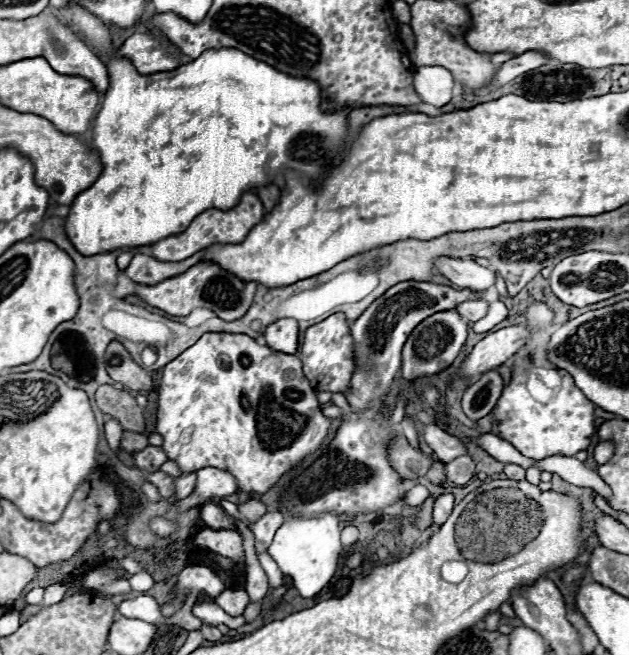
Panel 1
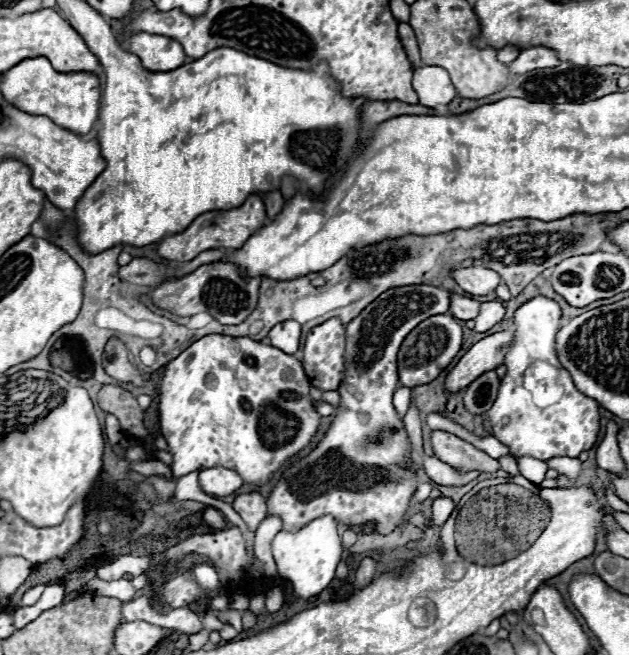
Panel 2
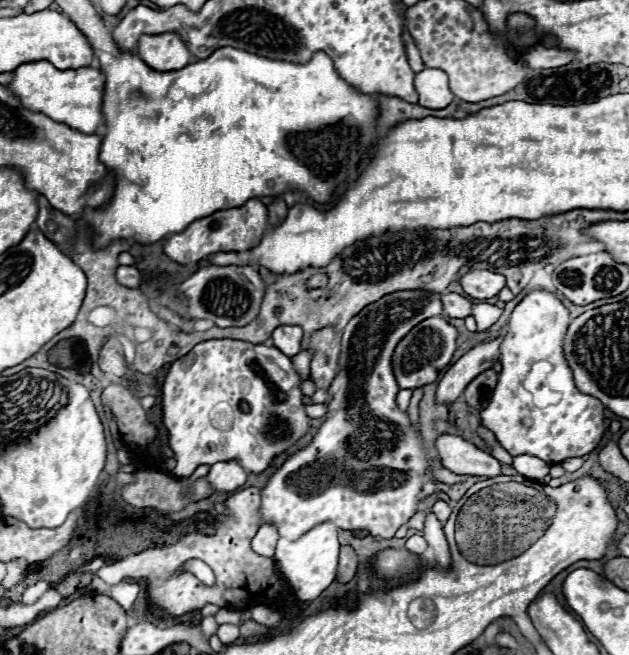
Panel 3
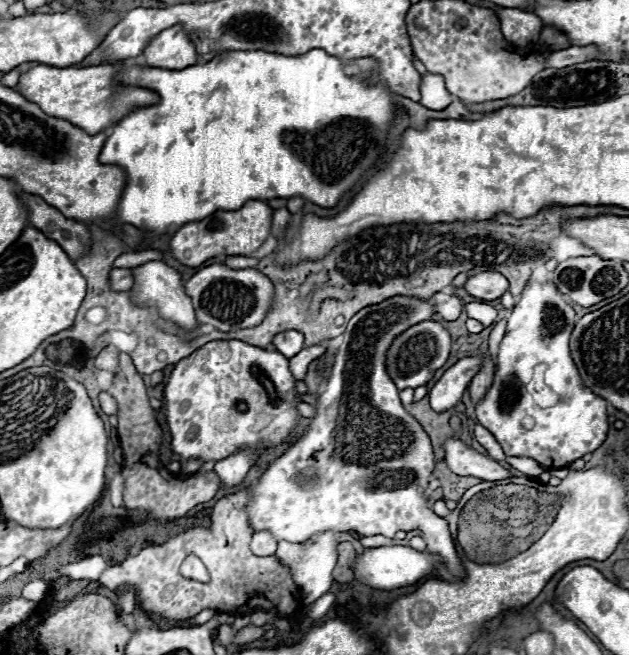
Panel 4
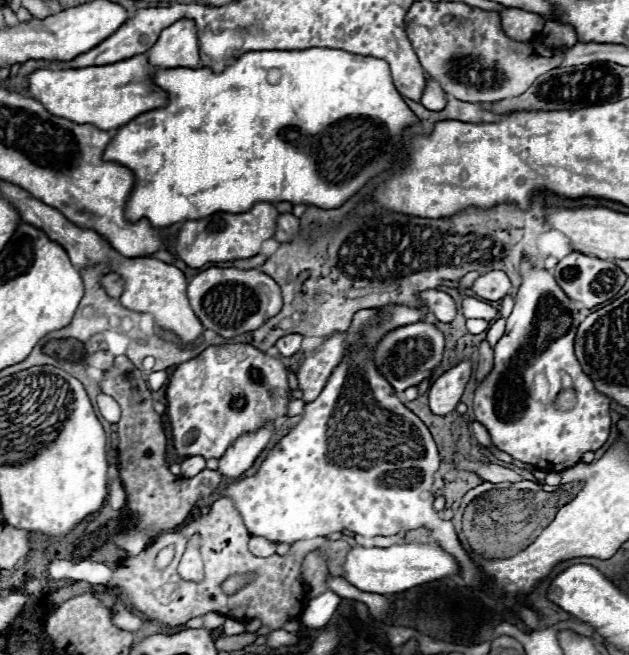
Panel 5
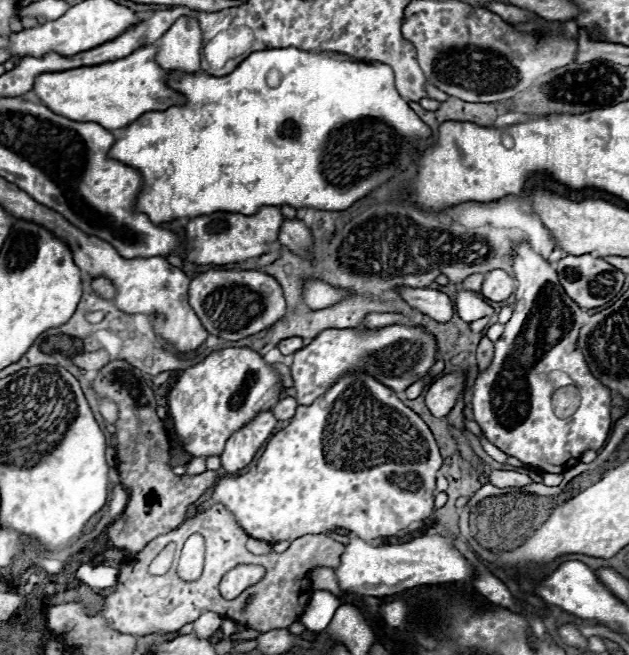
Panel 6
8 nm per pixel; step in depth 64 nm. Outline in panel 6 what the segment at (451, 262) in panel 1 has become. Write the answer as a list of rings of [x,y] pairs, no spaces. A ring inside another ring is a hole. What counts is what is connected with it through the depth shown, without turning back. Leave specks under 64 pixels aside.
[[[492,270],[480,288],[482,296],[492,302],[504,302],[514,292],[514,280],[504,270]]]

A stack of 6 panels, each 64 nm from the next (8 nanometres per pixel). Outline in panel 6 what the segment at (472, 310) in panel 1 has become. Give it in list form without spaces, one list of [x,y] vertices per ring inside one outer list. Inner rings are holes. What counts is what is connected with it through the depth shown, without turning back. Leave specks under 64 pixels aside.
[[[400,288],[400,296],[420,312],[432,316],[436,322],[448,322],[452,318],[452,300],[438,290],[414,290],[414,288]]]

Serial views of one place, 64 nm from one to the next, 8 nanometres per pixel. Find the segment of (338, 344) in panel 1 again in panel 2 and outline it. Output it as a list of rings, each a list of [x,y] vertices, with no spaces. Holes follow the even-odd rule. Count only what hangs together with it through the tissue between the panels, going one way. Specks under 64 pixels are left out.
[[[328,318],[314,326],[304,342],[302,362],[310,384],[320,390],[338,390],[346,366],[346,326],[340,318]]]

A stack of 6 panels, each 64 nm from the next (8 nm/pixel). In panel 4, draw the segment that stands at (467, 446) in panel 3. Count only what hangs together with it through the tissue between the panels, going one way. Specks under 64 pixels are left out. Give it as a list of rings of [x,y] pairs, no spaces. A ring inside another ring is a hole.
[[[448,438],[444,444],[444,462],[458,476],[476,476],[482,480],[502,480],[510,478],[510,472],[504,470],[490,456],[478,454],[472,446],[464,444],[458,438]]]

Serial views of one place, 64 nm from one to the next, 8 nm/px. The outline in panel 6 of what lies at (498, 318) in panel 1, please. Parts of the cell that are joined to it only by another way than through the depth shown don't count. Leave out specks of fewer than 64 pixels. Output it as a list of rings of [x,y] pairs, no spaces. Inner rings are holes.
[[[458,290],[458,294],[456,294],[456,310],[458,310],[458,316],[462,320],[466,320],[466,322],[472,322],[472,320],[494,314],[494,308],[488,306],[472,290]]]

